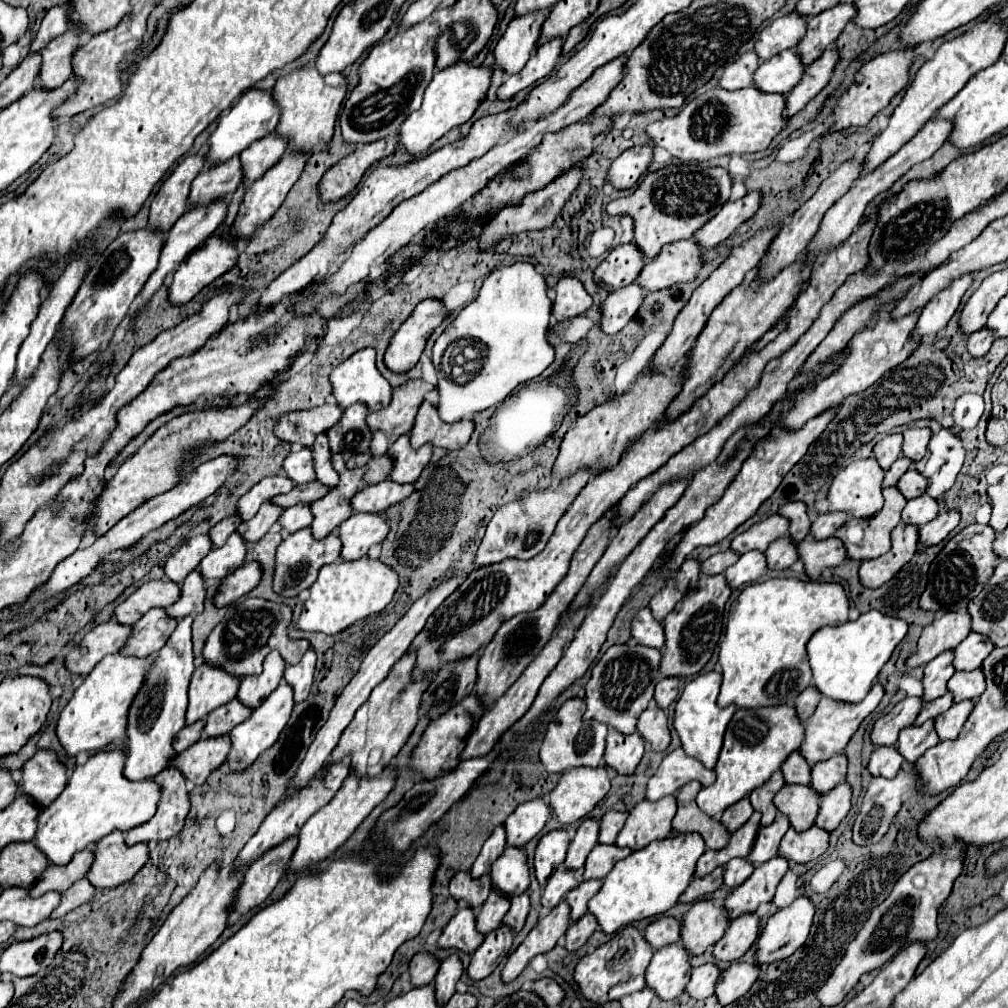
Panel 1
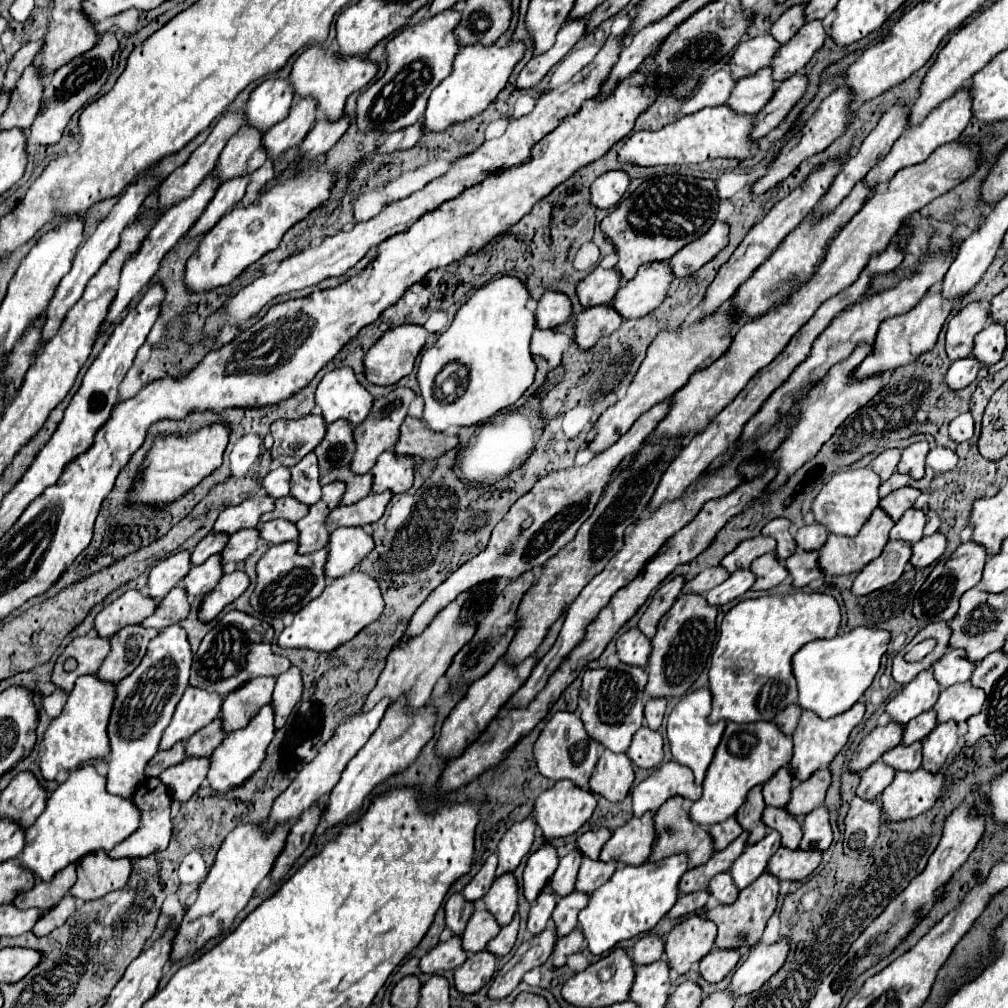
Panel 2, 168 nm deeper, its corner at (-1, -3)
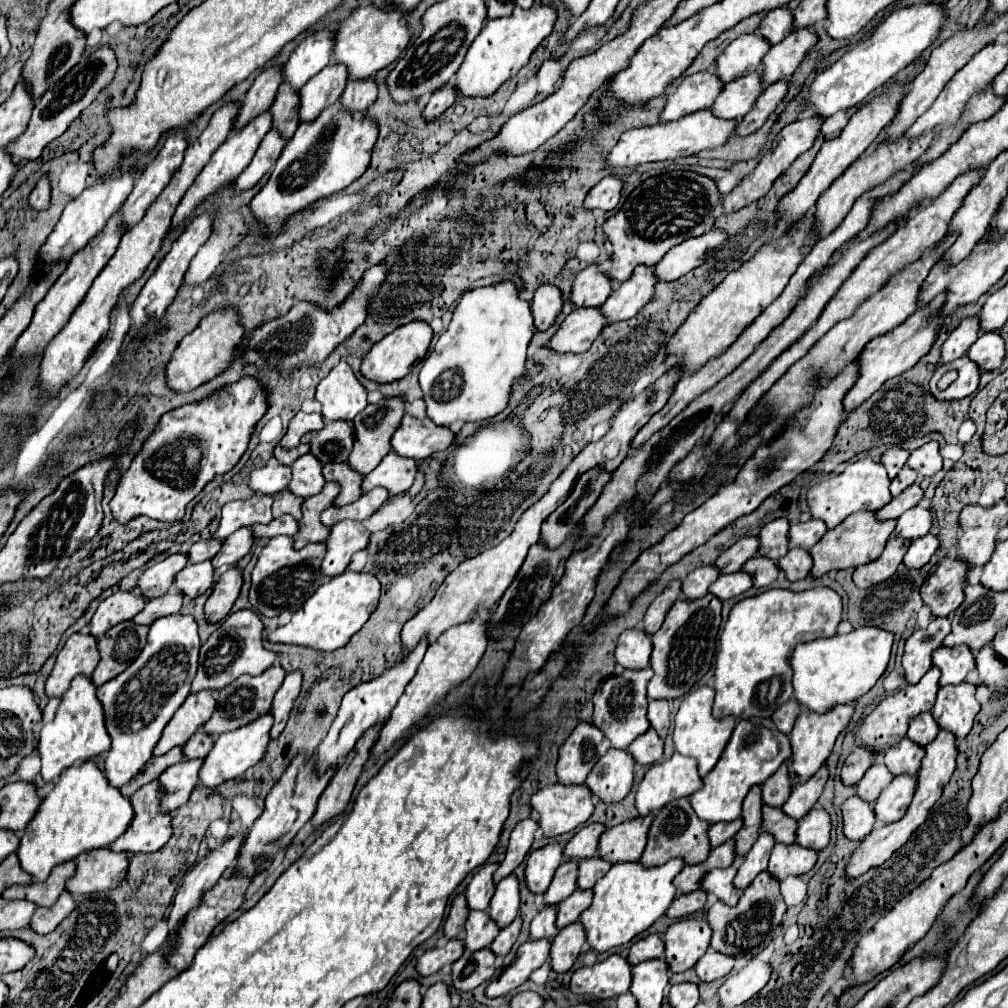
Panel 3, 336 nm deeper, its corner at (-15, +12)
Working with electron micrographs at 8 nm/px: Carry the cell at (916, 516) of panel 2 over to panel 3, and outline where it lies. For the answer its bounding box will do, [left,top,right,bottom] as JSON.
[894,507,932,539]

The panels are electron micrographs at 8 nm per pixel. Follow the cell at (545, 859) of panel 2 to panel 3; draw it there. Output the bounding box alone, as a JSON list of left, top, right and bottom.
[526,843,562,893]

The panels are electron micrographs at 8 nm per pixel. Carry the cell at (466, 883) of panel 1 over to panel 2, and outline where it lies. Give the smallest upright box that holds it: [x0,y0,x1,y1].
[446,894,474,934]

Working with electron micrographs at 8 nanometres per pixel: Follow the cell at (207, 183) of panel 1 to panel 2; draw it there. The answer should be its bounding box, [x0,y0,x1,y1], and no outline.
[212,128,266,180]

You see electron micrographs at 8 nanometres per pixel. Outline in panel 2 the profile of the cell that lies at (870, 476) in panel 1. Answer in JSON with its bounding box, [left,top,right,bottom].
[812,468,880,536]

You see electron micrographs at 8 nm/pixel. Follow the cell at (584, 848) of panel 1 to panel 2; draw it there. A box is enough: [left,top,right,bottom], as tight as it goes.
[548,848,584,896]

